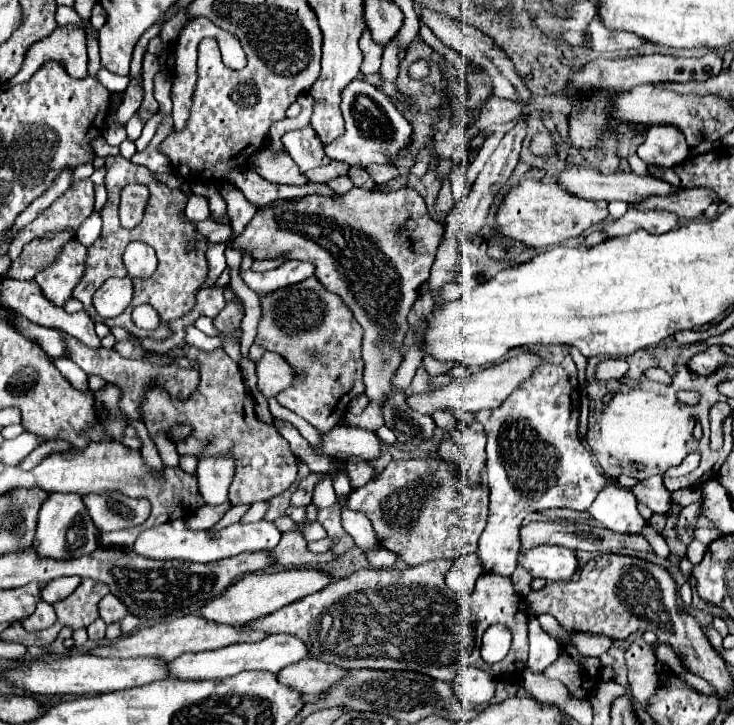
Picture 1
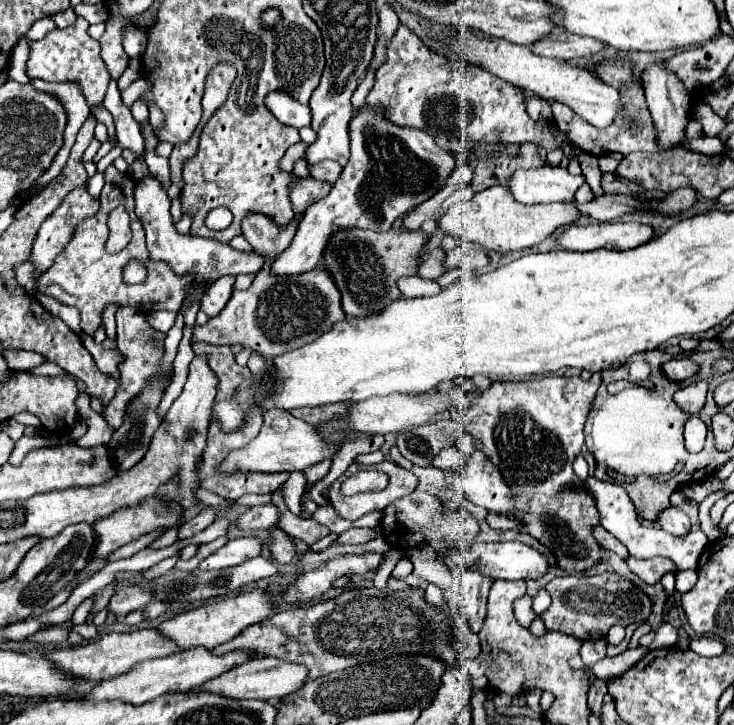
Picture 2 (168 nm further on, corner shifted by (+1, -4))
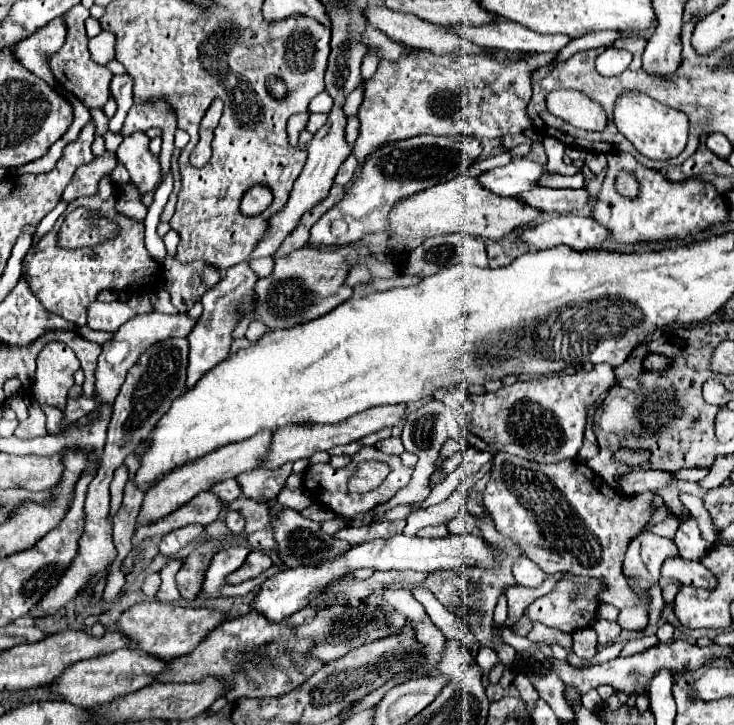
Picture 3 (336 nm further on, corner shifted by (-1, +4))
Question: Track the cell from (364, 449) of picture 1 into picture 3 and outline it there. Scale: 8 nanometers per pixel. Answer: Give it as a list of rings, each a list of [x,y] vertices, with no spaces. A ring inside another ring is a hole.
[[[262,432],[256,434],[254,438],[248,438],[246,442],[238,442],[234,446],[224,446],[222,450],[214,450],[214,454],[208,454],[192,464],[186,464],[178,470],[174,470],[172,474],[166,474],[162,480],[158,480],[148,492],[146,498],[140,506],[138,518],[136,518],[136,526],[146,526],[146,524],[154,524],[158,520],[162,520],[166,514],[178,510],[180,506],[184,506],[186,502],[190,502],[196,494],[210,490],[214,484],[228,480],[228,478],[236,478],[242,472],[254,470],[254,466],[258,466],[258,458],[268,450],[272,434],[270,432]]]

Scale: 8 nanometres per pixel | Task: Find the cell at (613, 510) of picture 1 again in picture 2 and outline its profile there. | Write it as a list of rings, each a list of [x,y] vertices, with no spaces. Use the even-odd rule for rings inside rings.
[[[588,476],[586,482],[584,482],[586,490],[592,494],[596,506],[598,506],[598,512],[600,512],[600,524],[608,530],[614,538],[618,538],[626,548],[628,552],[634,556],[634,558],[652,558],[652,556],[668,556],[678,570],[688,570],[688,568],[696,568],[698,566],[698,560],[700,560],[700,554],[702,550],[706,548],[708,544],[708,538],[702,530],[698,532],[688,532],[684,538],[676,538],[672,534],[668,534],[666,530],[662,528],[644,528],[638,520],[638,514],[636,514],[636,506],[634,502],[628,498],[628,492],[620,486],[620,484],[610,484],[610,482],[602,482],[594,476]]]

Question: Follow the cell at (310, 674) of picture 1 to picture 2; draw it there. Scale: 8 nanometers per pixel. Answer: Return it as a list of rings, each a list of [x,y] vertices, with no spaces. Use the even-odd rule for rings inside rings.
[[[260,658],[260,660],[244,662],[242,666],[218,676],[218,678],[206,682],[202,688],[194,688],[194,690],[210,690],[210,692],[226,694],[230,698],[262,698],[262,700],[270,700],[270,698],[284,698],[288,694],[294,694],[306,682],[308,682],[308,668],[306,666],[284,662],[280,658]]]

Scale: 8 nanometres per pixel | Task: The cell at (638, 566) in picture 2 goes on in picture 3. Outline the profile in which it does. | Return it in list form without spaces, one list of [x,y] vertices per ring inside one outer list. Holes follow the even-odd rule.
[[[668,558],[662,566],[662,578],[668,578],[668,580],[674,578],[686,586],[696,586],[706,590],[714,590],[714,586],[718,584],[714,574],[706,570],[702,564],[688,562],[682,558]]]

